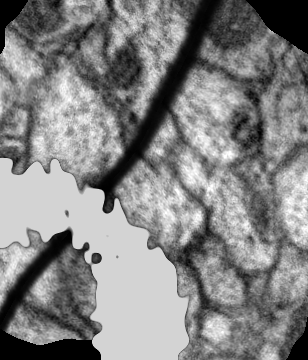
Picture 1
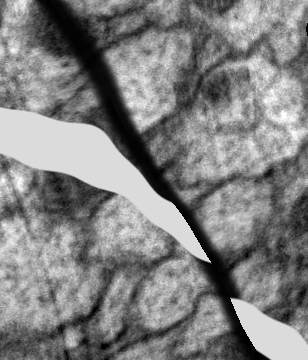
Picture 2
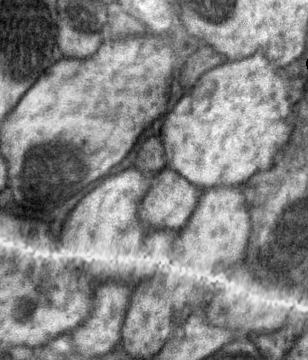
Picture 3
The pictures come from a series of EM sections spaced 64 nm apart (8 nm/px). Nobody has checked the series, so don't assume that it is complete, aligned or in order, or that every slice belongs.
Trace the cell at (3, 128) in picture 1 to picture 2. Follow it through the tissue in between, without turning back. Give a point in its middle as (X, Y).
(132, 23)

